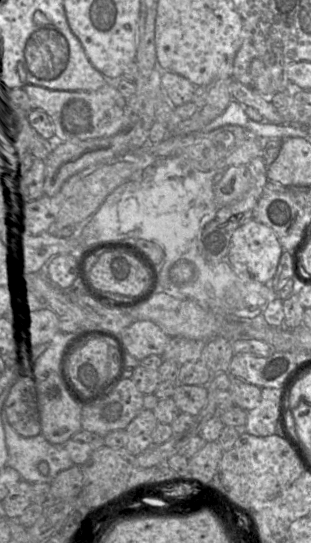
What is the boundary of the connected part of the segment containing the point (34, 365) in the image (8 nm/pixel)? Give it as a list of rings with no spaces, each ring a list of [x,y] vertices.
[[[60,331],[47,341],[46,348],[25,367],[25,371],[36,379],[61,368],[65,350],[69,342],[78,334]]]

